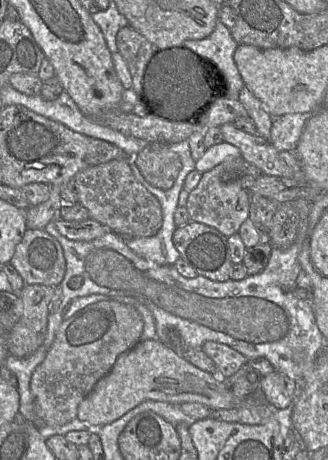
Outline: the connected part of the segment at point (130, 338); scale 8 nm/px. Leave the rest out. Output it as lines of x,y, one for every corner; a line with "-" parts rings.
102,300
90,304
62,321
44,360
34,370
30,380
33,398
33,424
38,430
43,426
62,426
77,418
81,401
93,390
97,382
113,367
117,358
141,341
144,322
131,305
116,300

